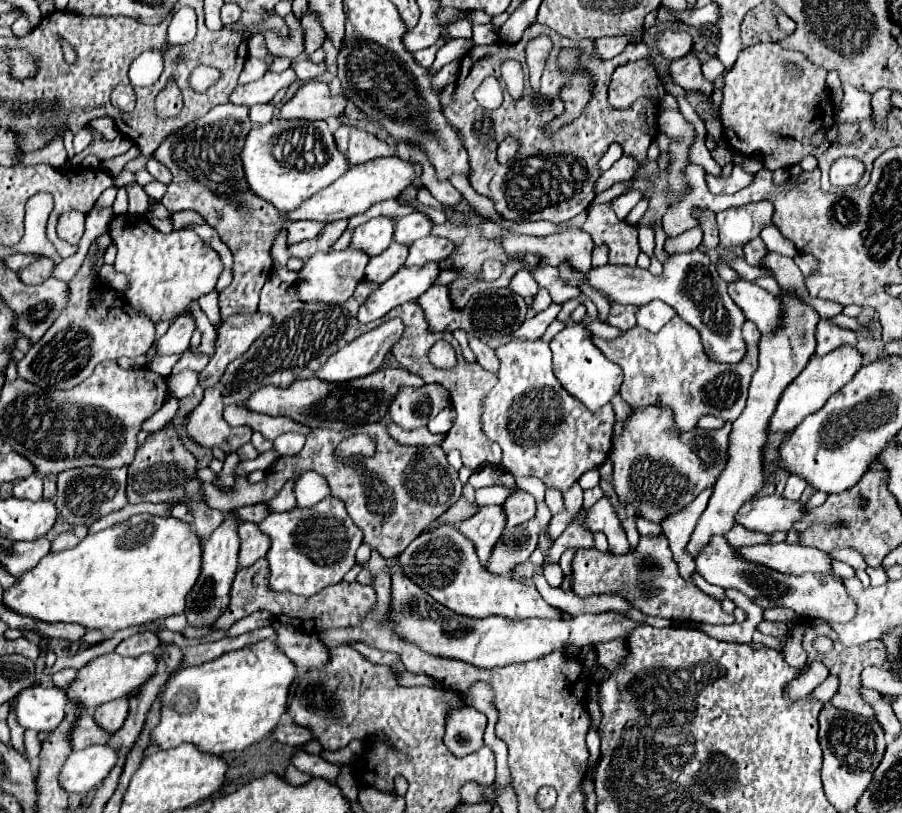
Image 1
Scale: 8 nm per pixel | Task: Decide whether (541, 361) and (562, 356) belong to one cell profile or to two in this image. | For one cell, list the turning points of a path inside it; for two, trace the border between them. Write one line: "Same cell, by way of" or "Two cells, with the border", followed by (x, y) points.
Two cells, with the border (550, 343), (552, 371), (558, 383), (561, 383), (561, 386), (585, 406), (589, 412), (595, 413), (605, 404), (610, 403)

